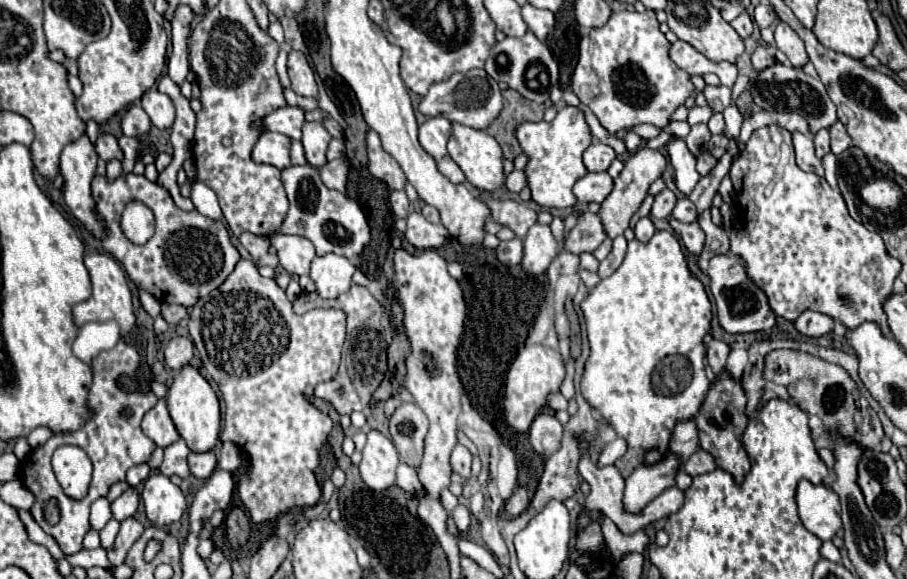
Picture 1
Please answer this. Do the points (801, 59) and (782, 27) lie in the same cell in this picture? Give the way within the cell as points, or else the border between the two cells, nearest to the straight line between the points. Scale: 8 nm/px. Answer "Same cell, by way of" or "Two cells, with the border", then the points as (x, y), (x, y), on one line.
Same cell, by way of (783, 39)

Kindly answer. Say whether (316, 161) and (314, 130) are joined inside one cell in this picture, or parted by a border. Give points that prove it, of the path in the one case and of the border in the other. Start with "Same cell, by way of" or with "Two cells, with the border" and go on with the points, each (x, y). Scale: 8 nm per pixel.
Same cell, by way of (310, 158)

